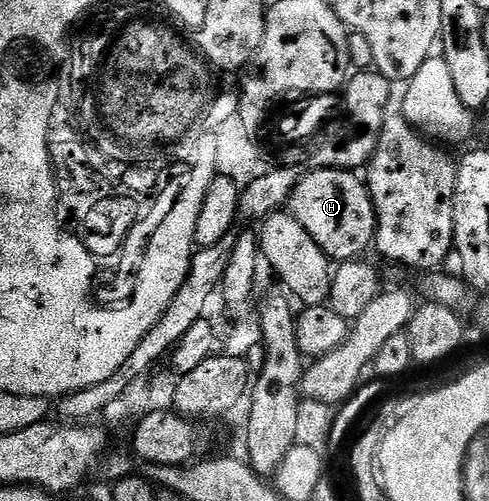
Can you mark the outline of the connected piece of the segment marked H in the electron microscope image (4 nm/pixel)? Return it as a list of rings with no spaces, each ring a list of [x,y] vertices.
[[[309,170],[290,195],[288,209],[311,232],[311,240],[338,263],[357,260],[365,249],[374,245],[377,237],[377,217],[369,187],[352,170]]]

